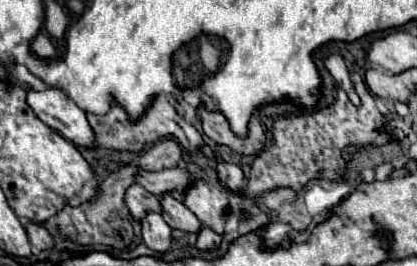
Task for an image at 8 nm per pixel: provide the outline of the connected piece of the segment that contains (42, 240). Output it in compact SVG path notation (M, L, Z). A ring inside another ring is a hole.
M29 222L29 224L25 226L25 230L27 230L29 240L31 240L31 244L33 244L35 248L39 248L39 250L51 250L51 248L55 246L51 234L49 234L41 224Z

